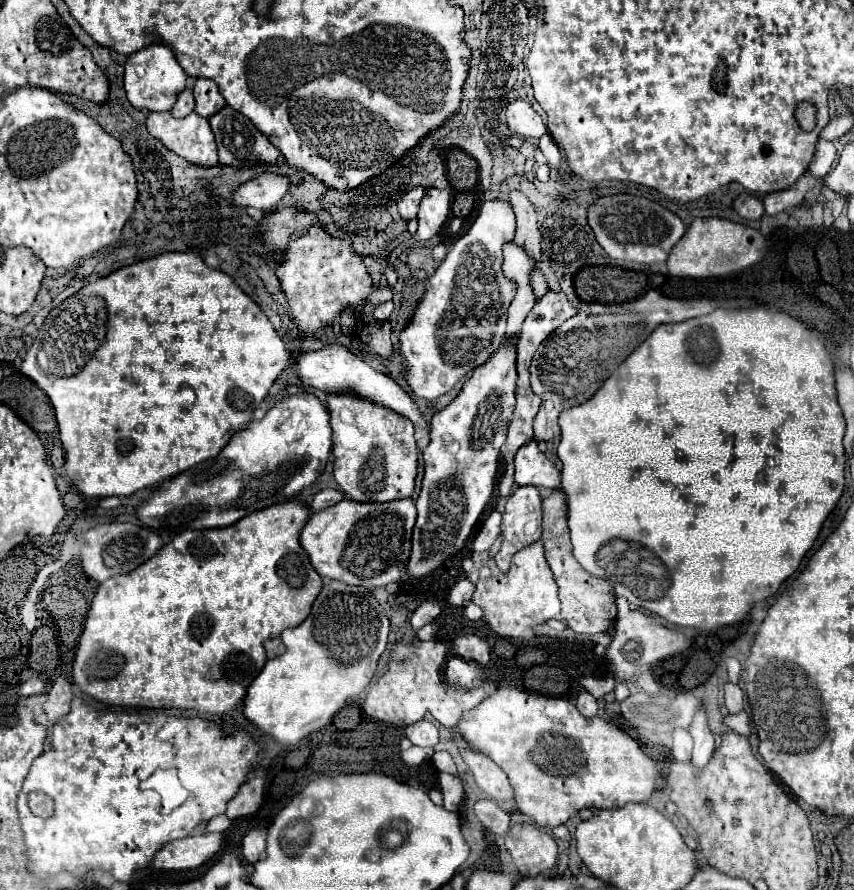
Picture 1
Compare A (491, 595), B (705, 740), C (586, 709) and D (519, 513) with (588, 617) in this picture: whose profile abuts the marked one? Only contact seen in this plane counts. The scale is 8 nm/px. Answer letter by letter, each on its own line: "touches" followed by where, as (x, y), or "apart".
A: touches (549, 569)
B: apart
C: apart
D: touches (542, 520)

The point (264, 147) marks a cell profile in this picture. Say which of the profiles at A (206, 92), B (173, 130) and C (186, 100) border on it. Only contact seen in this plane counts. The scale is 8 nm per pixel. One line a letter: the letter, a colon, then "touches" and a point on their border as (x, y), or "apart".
A: touches (217, 111)
B: touches (214, 139)
C: apart

